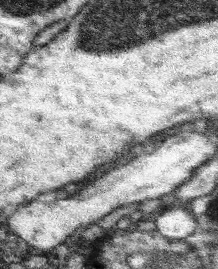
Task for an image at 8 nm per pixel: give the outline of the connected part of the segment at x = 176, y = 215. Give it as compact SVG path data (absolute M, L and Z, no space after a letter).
M168 207L154 221L161 240L179 240L193 235L198 230L195 216L189 209Z

